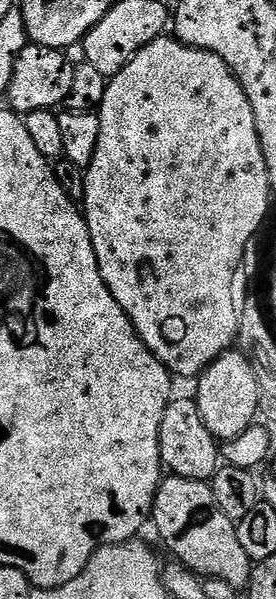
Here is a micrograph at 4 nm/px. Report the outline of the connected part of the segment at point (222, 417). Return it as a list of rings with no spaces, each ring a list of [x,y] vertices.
[[[228,350],[215,359],[204,372],[197,377],[193,399],[197,410],[201,410],[201,422],[220,442],[230,442],[245,430],[249,430],[257,420],[259,413],[259,387],[257,374],[242,350]]]

